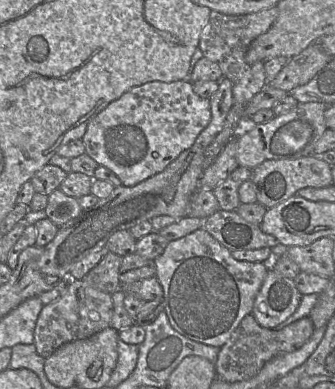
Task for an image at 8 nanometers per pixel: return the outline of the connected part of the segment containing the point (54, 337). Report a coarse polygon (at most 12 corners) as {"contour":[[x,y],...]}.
{"contour":[[70,280],[41,309],[36,350],[65,343],[110,327],[111,294]]}

